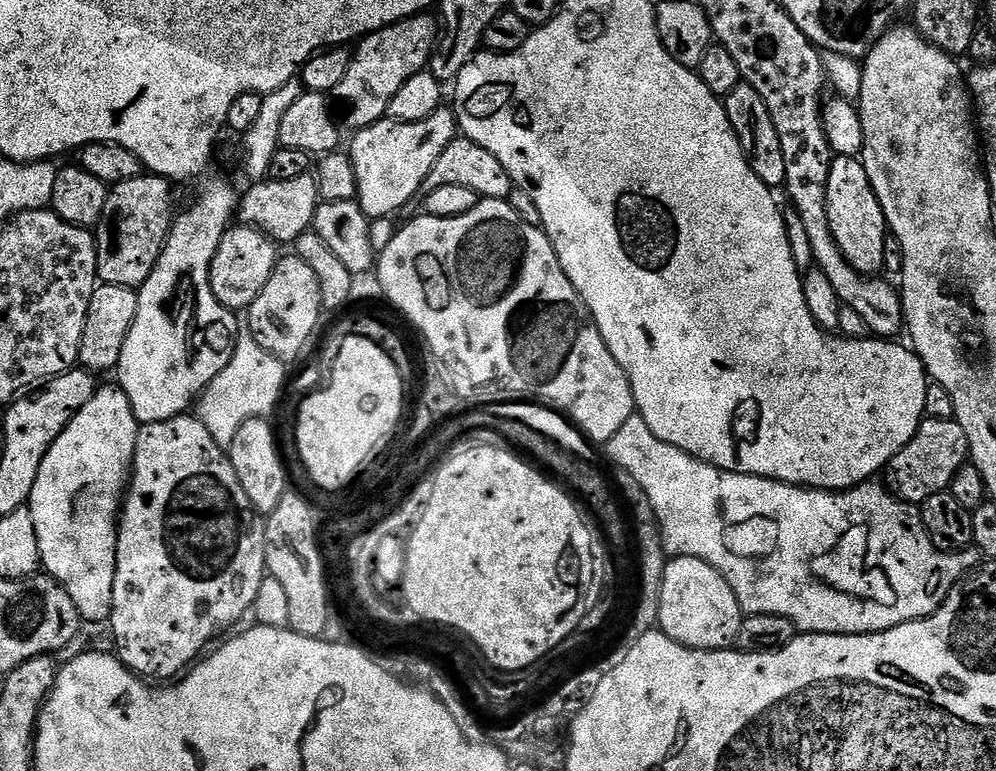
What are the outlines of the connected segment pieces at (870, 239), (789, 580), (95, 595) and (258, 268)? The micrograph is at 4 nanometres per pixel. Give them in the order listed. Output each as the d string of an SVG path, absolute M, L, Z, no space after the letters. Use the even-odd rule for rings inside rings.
M836 156L833 159L830 182L826 182L826 214L830 218L834 242L838 242L850 266L865 274L879 273L884 267L884 247L890 229L874 194L874 186L870 186L870 178L857 157Z
M638 414L626 418L626 422L618 430L618 434L614 434L614 438L608 440L606 451L616 468L626 470L626 474L633 476L638 481L638 486L642 486L642 490L646 490L646 498L656 515L660 541L664 544L664 551L669 557L702 558L702 562L714 566L714 570L718 570L718 574L722 574L722 578L726 578L726 582L730 582L730 590L734 590L734 594L738 598L741 613L749 616L778 614L782 618L790 618L793 626L804 634L821 632L827 636L861 636L867 632L885 632L899 624L926 618L939 610L946 594L960 581L960 577L965 572L977 567L978 564L978 556L975 551L943 552L938 550L926 534L924 523L920 520L919 507L899 500L880 482L859 484L853 488L847 488L844 492L823 492L821 488L800 488L797 484L783 484L777 480L734 474L710 466L706 462L678 450L678 446L670 446L670 442L662 442L662 438L653 434L650 426L646 426L646 422Z
M119 386L97 387L94 398L74 414L74 418L62 430L62 434L50 446L38 479L28 499L27 508L34 518L34 530L38 534L38 550L43 571L58 581L70 594L74 606L78 606L81 621L100 624L112 615L114 602L114 570L116 569L116 533L122 501L130 483L132 459L136 456L136 436L140 433L130 398L126 398Z
M241 223L230 226L226 234L222 234L210 266L210 290L214 290L214 298L234 313L249 308L254 298L262 294L262 286L270 282L277 259L278 245L265 232Z

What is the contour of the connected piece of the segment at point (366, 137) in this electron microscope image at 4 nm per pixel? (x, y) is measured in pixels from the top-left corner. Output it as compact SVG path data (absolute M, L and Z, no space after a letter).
M442 106L430 118L422 122L402 122L385 118L355 133L350 147L354 178L356 179L356 198L360 209L371 221L387 216L395 217L416 195L421 195L434 162L442 158L442 150L457 139L458 125L456 113L451 107Z

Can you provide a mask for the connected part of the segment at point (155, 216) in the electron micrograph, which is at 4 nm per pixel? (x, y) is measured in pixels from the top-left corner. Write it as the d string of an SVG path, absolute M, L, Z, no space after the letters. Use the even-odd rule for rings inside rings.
M151 174L111 185L106 210L94 229L100 284L139 289L150 278L172 229L172 188L165 176Z

